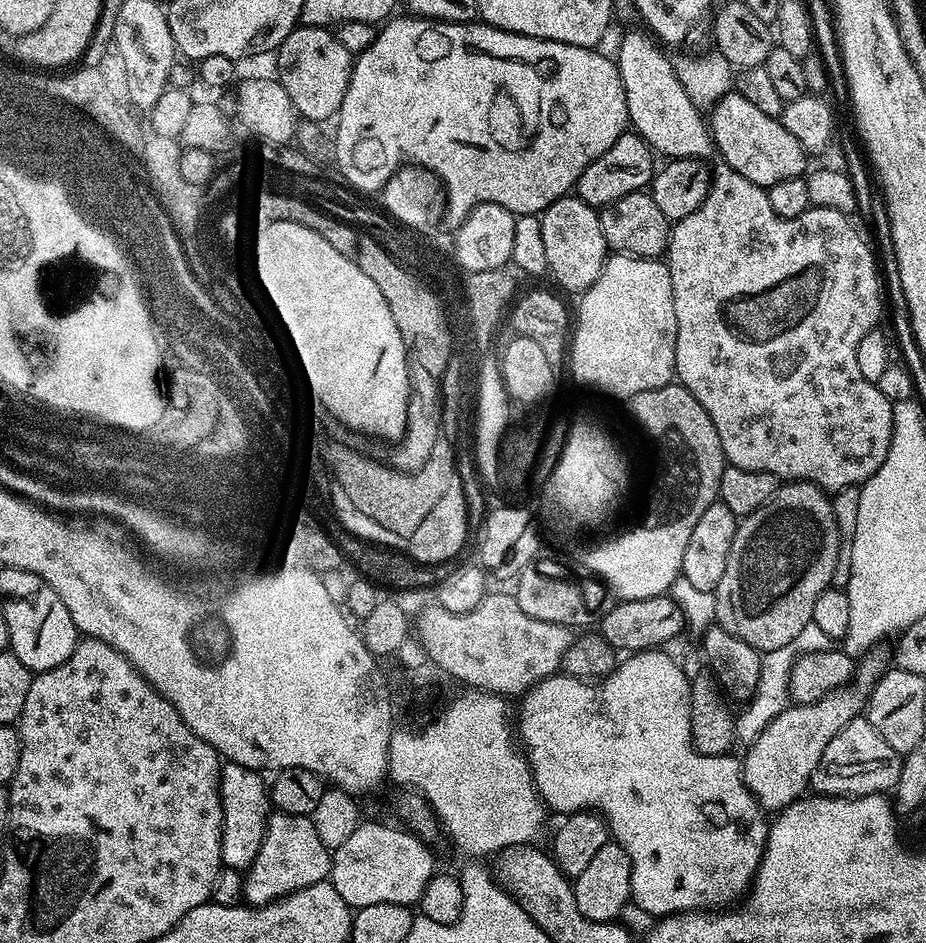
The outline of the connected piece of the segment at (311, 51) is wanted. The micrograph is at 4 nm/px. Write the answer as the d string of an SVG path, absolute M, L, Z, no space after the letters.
M298 26L280 44L274 53L280 85L290 94L297 113L303 119L317 122L331 121L346 98L352 77L353 53L338 42L335 31L326 28Z

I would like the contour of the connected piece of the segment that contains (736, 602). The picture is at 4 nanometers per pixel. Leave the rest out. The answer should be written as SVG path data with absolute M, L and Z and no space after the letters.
M793 480L784 482L777 487L775 495L763 504L758 510L751 512L750 515L743 517L736 527L734 540L731 543L730 555L726 562L725 573L722 574L722 579L715 591L716 602L716 619L715 623L720 625L726 632L736 636L746 644L750 644L760 653L776 650L788 642L793 642L794 638L801 633L802 628L807 623L812 622L814 614L814 602L818 602L818 598L826 589L833 587L836 576L836 567L841 567L842 556L840 560L840 524L836 521L836 512L832 509L833 497L824 489L819 488L817 484L811 484L805 480Z

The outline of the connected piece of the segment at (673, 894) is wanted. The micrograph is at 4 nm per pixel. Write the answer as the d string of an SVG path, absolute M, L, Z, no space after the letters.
M653 650L650 652L633 652L627 658L621 659L617 663L616 667L603 677L599 682L589 682L586 680L580 680L576 676L569 676L567 674L557 674L554 676L548 676L542 682L538 682L533 688L529 688L524 693L520 704L520 724L518 720L518 740L522 745L523 751L526 753L526 759L530 770L532 771L532 782L536 786L537 792L540 793L540 799L544 801L545 805L549 809L552 808L559 814L571 814L573 812L590 812L593 811L601 816L608 823L608 830L611 839L617 844L620 844L625 848L626 854L630 856L630 862L632 863L632 891L631 891L631 903L637 904L644 912L649 912L652 918L663 918L665 916L673 916L675 912L694 912L697 910L720 910L725 906L732 906L737 903L751 889L752 880L756 876L758 866L762 862L764 857L764 847L768 841L768 829L770 827L770 820L767 816L765 809L761 808L760 801L756 799L756 796L748 789L746 782L744 781L744 769L739 759L735 760L735 755L729 754L724 756L707 756L697 752L695 746L692 744L691 736L691 683L689 673L684 673L680 669L680 664L672 656L667 656L667 651Z

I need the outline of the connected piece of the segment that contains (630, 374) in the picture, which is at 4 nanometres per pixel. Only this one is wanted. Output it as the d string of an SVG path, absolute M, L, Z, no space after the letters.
M623 254L609 255L602 266L602 274L598 274L598 282L590 286L579 297L580 309L574 312L574 331L570 336L570 368L572 364L572 376L580 384L593 388L596 392L605 392L608 396L624 396L631 398L640 392L661 388L673 383L676 375L676 315L674 314L674 290L670 282L670 270L667 263L660 258L646 256L626 256Z

